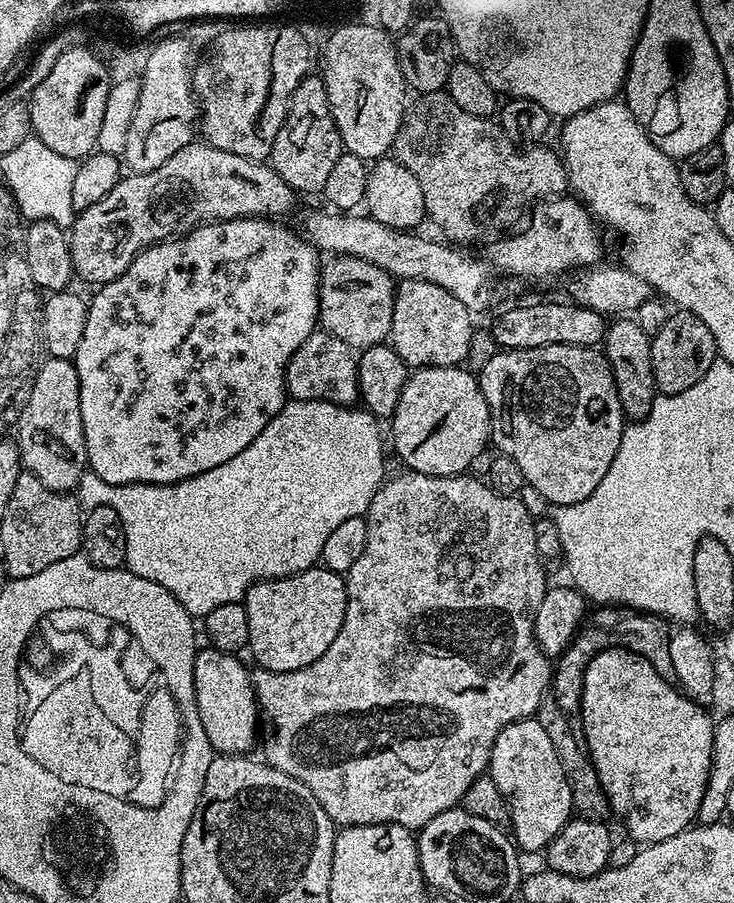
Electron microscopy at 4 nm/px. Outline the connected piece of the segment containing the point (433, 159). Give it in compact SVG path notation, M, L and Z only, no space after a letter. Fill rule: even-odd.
M433 92L417 100L420 101L413 108L411 105L407 109L404 124L396 135L394 159L418 178L426 213L449 236L445 236L449 241L460 246L476 244L479 240L491 241L507 233L504 231L515 222L516 215L535 196L556 198L569 191L568 170L563 159L557 153L555 156L548 146L533 147L532 156L520 156L521 149L513 144L495 119L466 114L466 110L444 92Z

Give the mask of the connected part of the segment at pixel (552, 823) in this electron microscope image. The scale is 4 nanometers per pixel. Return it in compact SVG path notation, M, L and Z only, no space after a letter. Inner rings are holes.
M536 718L514 722L498 734L492 747L488 772L494 782L498 782L498 790L502 790L512 812L510 832L517 849L521 853L543 853L562 826L568 823L574 809L562 762L549 735Z

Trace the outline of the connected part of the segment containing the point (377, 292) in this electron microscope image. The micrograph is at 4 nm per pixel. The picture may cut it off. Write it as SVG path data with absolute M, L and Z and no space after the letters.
M336 256L323 265L320 274L320 319L319 327L334 338L352 345L353 349L363 350L383 344L391 337L391 324L394 322L394 304L397 281L386 270L353 256Z

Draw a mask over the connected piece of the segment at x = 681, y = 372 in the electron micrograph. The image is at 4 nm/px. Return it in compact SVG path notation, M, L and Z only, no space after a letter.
M673 311L666 326L652 337L652 361L657 393L673 396L682 394L682 390L690 390L694 382L702 382L706 370L710 370L717 358L714 334L710 334L706 322L689 312Z

